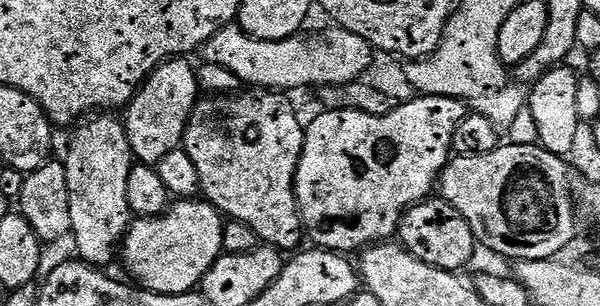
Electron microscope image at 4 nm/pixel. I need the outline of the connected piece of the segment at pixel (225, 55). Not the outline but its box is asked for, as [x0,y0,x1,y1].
[201,23,374,90]

